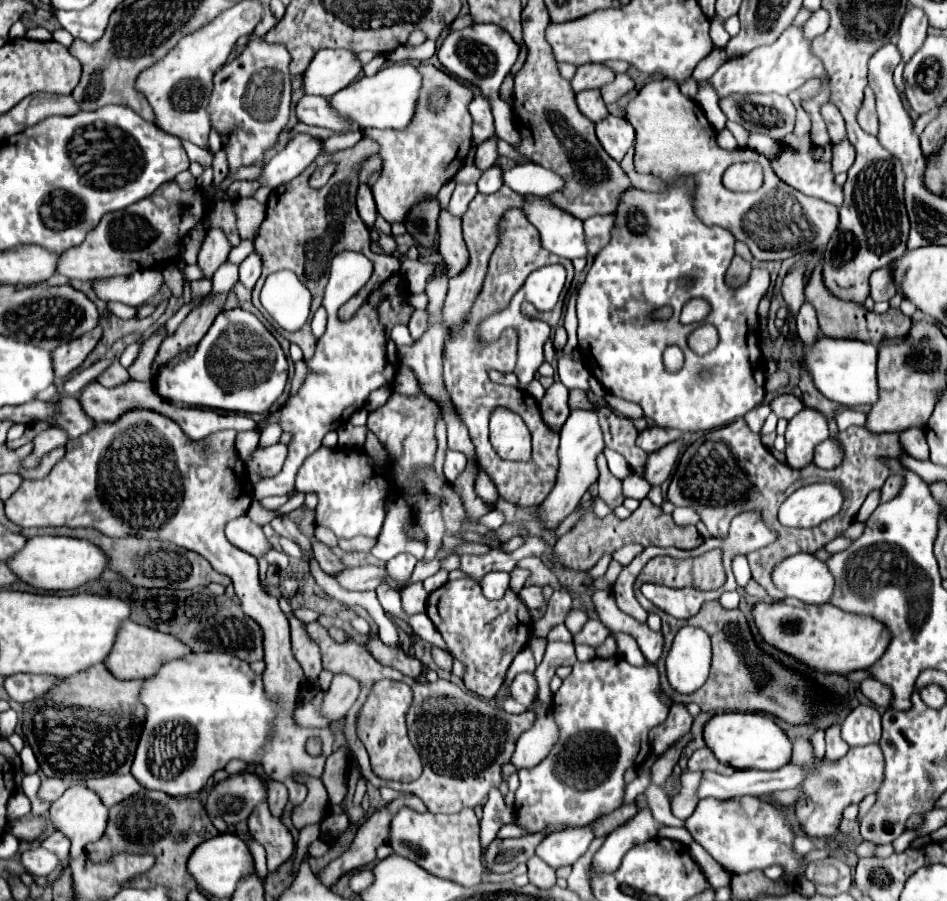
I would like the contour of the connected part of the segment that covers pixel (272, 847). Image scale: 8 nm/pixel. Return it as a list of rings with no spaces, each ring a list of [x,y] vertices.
[[[266,802],[252,812],[248,818],[248,830],[254,840],[258,840],[266,848],[268,858],[268,872],[278,870],[292,854],[294,854],[294,840],[290,830],[268,812]]]

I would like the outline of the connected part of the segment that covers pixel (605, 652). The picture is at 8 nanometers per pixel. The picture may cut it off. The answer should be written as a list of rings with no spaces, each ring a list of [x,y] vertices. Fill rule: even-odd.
[[[608,636],[606,642],[596,648],[596,656],[598,658],[612,658],[612,656],[616,656],[616,642],[614,642],[612,636]]]

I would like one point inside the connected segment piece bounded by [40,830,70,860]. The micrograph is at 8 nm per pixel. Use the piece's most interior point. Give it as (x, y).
(57, 842)

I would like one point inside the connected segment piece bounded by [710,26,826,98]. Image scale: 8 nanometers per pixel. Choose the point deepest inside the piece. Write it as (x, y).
(783, 66)

